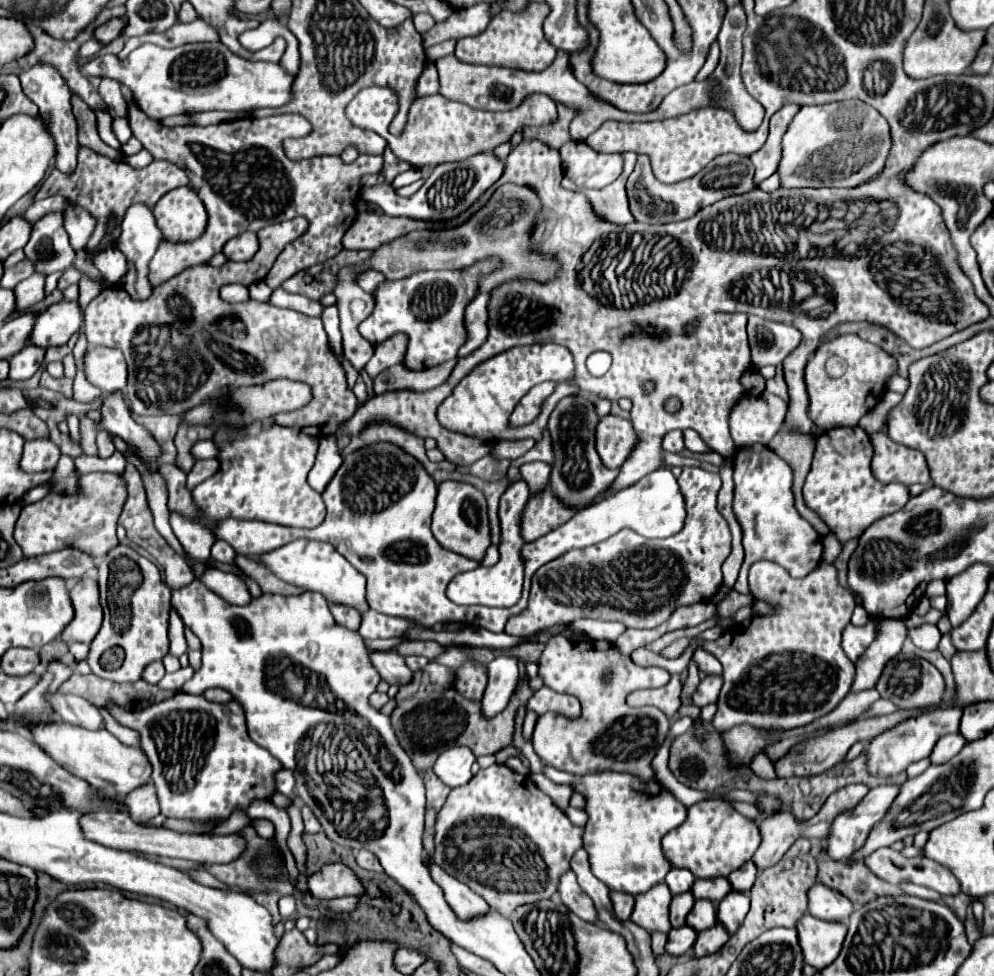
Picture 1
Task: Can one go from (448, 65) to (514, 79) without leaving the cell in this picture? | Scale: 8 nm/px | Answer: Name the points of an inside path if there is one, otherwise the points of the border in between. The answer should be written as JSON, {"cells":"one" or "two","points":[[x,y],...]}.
{"cells":"one","points":[[481,79]]}

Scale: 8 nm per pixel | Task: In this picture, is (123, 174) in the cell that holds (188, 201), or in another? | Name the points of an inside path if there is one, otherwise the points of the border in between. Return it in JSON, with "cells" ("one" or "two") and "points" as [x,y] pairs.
{"cells":"two","points":[[152,209],[167,192],[173,191],[175,188],[190,185]]}

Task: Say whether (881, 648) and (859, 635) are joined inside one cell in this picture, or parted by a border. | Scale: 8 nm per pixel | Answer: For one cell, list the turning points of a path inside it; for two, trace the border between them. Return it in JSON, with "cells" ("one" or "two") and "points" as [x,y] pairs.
{"cells":"two","points":[[856,663],[856,661],[867,651],[867,648],[869,648],[869,646],[877,639],[879,631],[878,627],[880,626],[879,620]]}

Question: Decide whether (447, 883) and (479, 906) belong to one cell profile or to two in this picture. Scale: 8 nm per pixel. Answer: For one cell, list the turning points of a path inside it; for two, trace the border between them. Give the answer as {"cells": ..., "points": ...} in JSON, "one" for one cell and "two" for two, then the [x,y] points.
{"cells":"one","points":[[470,908]]}

